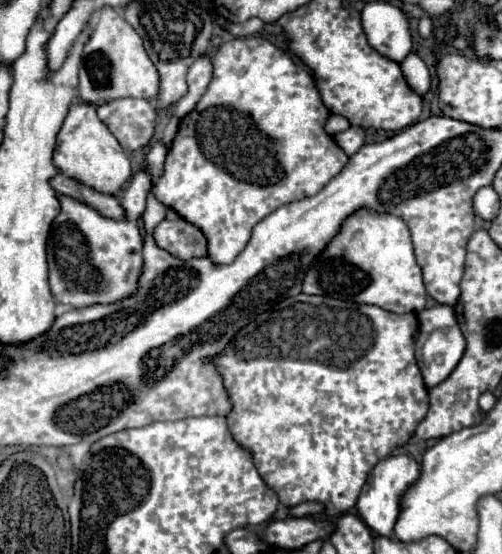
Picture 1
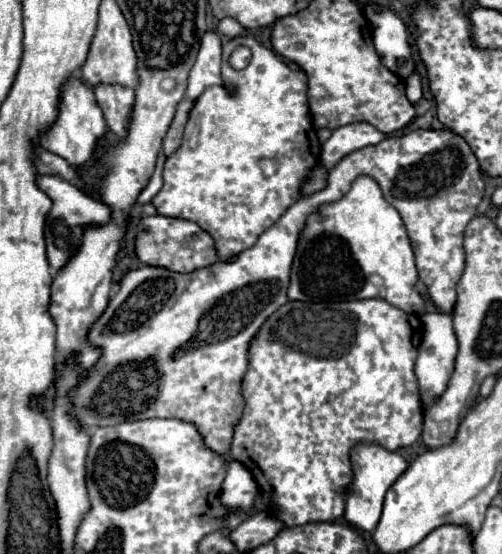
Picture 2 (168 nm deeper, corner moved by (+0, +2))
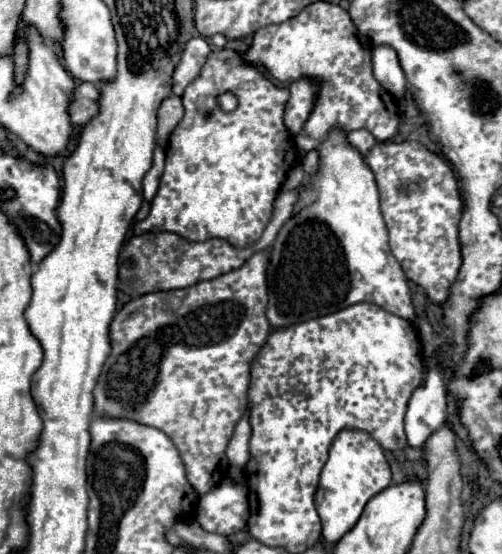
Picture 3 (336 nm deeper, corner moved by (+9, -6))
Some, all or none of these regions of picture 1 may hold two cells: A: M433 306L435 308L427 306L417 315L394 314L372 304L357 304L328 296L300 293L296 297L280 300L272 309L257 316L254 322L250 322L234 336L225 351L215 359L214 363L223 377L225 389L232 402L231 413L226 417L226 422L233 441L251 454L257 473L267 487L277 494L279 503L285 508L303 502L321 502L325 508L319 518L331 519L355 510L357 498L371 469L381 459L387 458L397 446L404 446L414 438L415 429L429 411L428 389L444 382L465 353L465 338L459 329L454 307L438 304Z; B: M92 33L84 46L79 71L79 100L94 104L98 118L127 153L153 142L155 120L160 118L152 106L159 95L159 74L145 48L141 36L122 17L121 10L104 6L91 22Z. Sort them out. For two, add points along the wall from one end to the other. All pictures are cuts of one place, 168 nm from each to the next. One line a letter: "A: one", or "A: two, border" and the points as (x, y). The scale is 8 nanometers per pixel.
A: two, border (417, 315), (418, 328), (415, 337), (414, 358), (417, 362), (422, 381), (428, 388)
B: two, border (151, 101), (142, 97), (117, 97), (95, 106)

